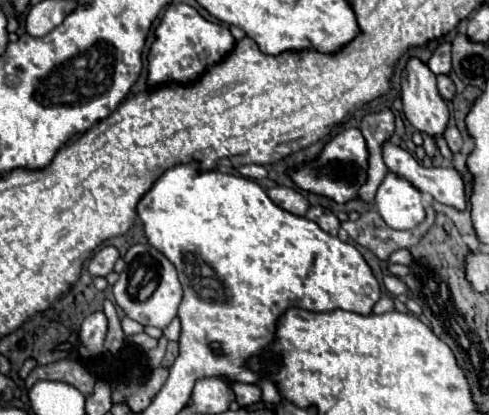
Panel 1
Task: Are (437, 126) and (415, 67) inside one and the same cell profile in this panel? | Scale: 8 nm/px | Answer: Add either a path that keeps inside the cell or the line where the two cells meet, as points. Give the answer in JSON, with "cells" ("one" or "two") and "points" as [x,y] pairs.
{"cells":"one","points":[[440,123],[440,108]]}

